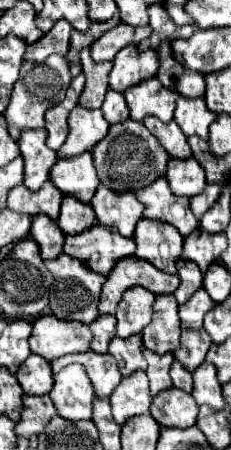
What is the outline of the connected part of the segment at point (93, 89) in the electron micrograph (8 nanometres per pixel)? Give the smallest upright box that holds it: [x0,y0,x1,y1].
[79,49,111,109]

